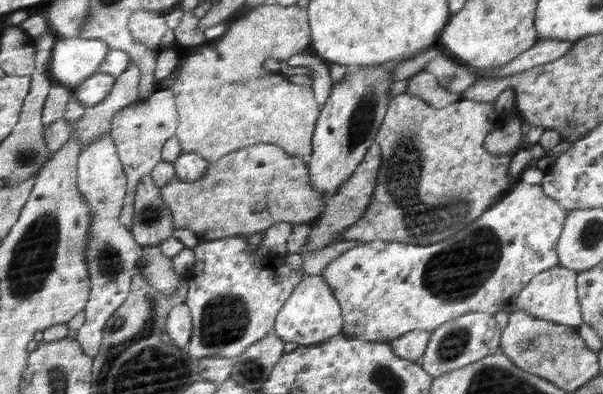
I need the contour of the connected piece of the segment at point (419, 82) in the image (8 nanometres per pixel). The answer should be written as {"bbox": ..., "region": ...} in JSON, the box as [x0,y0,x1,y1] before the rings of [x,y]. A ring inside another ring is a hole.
{"bbox":[404,70,462,109],"region":[[[426,70],[420,71],[407,79],[404,93],[418,95],[422,97],[428,105],[432,105],[432,107],[436,107],[436,109],[462,101],[460,93],[442,87],[438,77],[434,76],[434,73],[429,73]]]}

